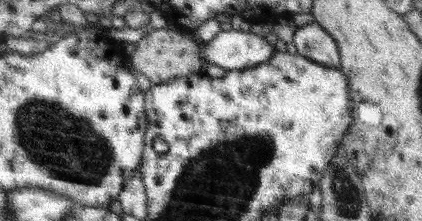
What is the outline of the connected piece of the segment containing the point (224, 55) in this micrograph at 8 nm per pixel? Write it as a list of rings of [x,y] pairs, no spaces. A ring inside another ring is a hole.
[[[221,30],[204,48],[204,61],[225,71],[245,70],[265,64],[276,53],[271,45],[252,32]]]

